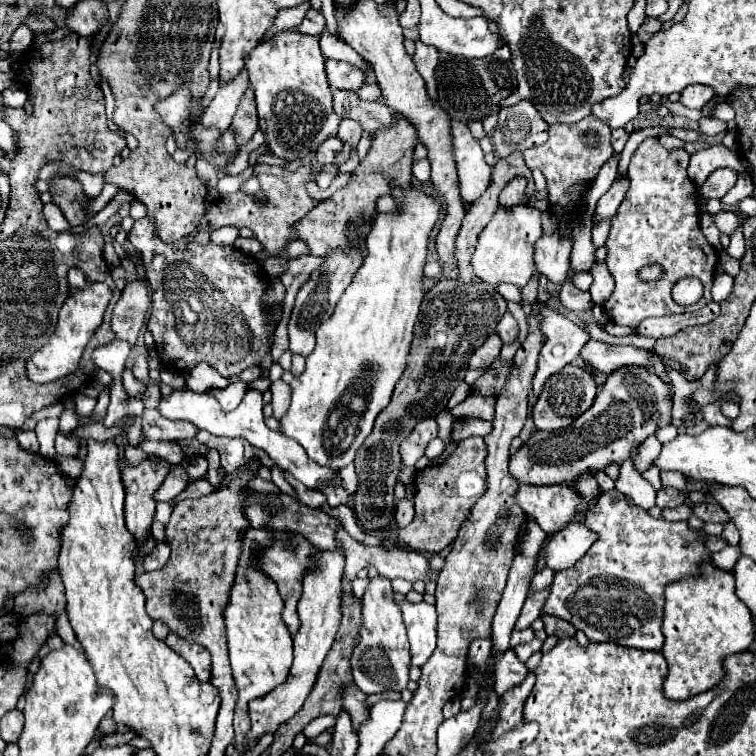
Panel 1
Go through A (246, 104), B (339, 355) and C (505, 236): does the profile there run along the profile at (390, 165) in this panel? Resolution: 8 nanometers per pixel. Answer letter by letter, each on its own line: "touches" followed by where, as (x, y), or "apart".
A: apart
B: touches (397, 182)
C: apart

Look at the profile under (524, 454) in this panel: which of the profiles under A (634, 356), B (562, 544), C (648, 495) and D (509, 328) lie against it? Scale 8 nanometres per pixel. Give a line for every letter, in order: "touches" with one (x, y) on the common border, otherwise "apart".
A: touches (629, 366)
B: apart
C: touches (629, 453)
D: apart

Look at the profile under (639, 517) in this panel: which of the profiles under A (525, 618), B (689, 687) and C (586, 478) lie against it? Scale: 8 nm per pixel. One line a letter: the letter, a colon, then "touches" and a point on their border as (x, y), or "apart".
A: touches (544, 601)
B: touches (664, 599)
C: touches (592, 508)

